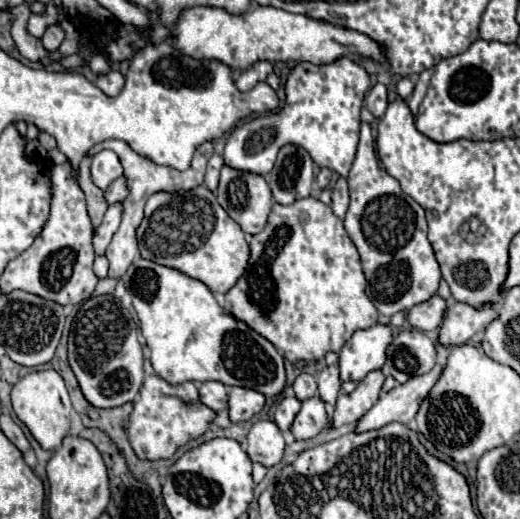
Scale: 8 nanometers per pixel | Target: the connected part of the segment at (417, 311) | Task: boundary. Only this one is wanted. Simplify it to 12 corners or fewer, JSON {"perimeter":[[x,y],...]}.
{"perimeter":[[435,294],[407,310],[407,322],[417,330],[439,328],[445,300]]}

